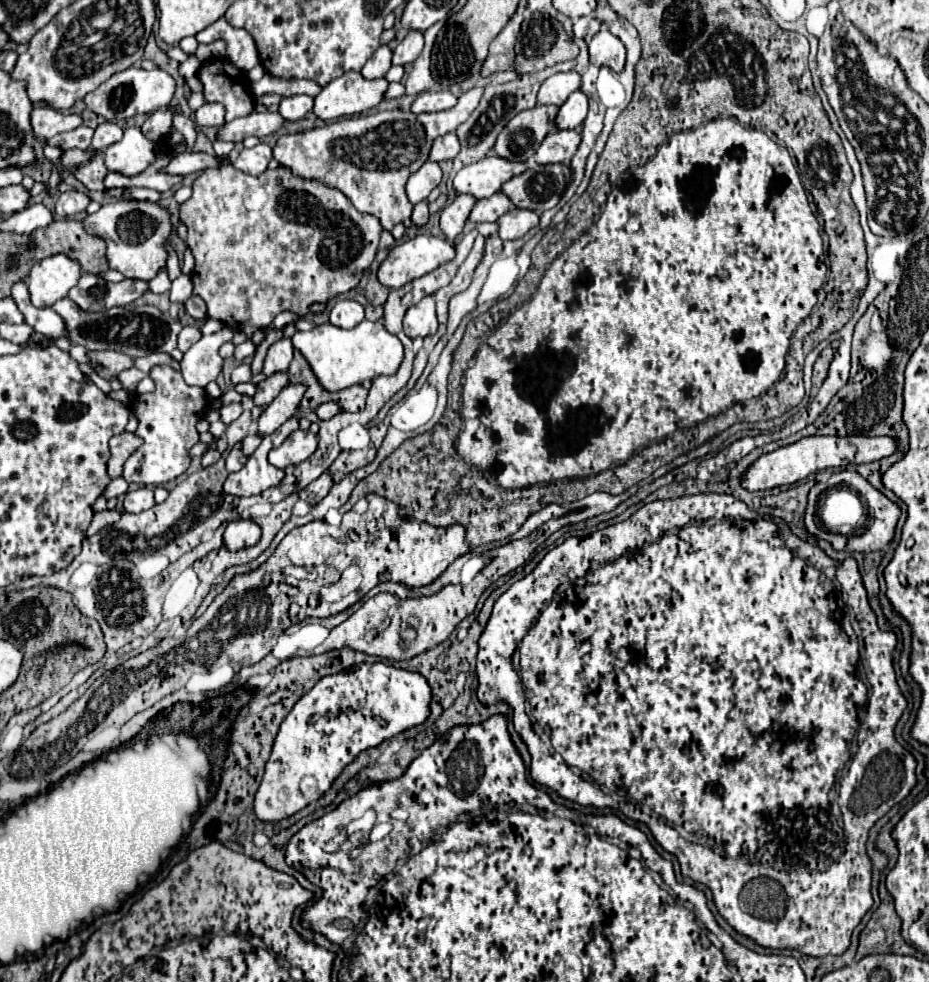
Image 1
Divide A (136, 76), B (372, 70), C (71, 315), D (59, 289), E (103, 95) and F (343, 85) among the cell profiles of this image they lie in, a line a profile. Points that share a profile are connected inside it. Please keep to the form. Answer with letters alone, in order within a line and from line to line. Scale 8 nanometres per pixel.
A E
B
C
D
F

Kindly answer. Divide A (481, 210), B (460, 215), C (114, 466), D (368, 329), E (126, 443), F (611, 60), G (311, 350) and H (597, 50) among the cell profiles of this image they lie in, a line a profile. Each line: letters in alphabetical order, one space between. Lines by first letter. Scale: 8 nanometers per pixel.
A
B
C E
D G
F H

